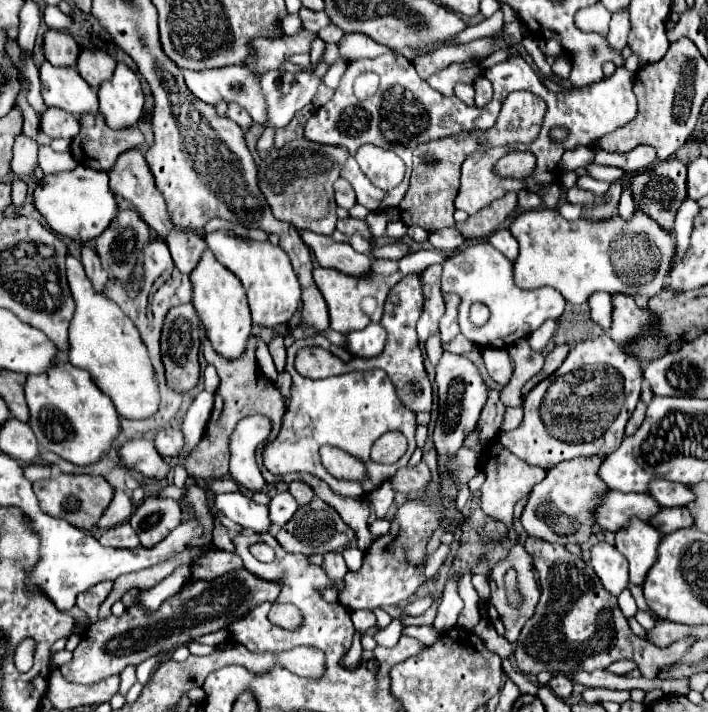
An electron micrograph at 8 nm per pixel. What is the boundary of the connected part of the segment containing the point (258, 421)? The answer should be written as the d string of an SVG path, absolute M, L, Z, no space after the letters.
M261 414L240 420L229 438L229 476L245 490L261 492L265 480L255 460L255 450L268 439L272 429L269 418Z

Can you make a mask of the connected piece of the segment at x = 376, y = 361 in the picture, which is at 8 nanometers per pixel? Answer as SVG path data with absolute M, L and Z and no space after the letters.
M413 272L409 276L405 276L401 282L395 284L395 288L391 290L391 294L387 296L385 302L385 314L381 318L381 324L387 330L387 342L385 342L385 350L371 358L371 360L353 360L355 370L369 370L369 368L381 368L387 372L387 376L391 378L399 400L413 412L429 412L431 404L433 404L433 392L431 392L431 382L429 376L425 372L423 366L423 354L419 350L419 342L417 342L417 332L415 332L415 324L421 318L423 312L423 272Z

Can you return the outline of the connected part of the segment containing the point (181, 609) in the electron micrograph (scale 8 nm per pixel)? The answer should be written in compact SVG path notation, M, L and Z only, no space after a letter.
M245 568L241 572L231 572L229 576L219 576L211 582L189 584L189 588L183 588L175 596L167 598L153 616L147 616L137 606L131 606L121 618L109 616L89 626L83 640L73 650L73 660L63 664L59 670L69 682L93 684L107 676L119 674L127 664L141 664L161 650L171 650L175 644L217 632L249 614L255 606L275 602L279 592L279 582L253 576Z

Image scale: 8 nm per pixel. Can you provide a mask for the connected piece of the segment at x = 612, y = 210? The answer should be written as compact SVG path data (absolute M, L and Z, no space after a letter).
M621 180L611 182L609 190L601 196L581 190L581 188L569 188L567 190L567 202L571 204L581 204L583 206L583 218L587 220L609 220L617 214L619 206L619 196L621 196Z

